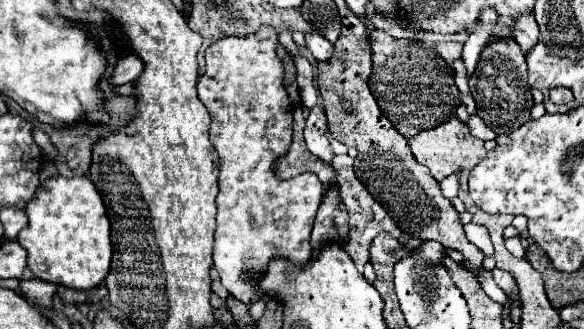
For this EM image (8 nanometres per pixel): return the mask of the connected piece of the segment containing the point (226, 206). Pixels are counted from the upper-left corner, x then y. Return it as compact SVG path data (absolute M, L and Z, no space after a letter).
M261 26L257 32L247 36L223 36L205 50L207 70L197 82L199 100L207 106L211 114L211 144L219 154L219 196L217 196L217 230L215 230L215 250L213 262L221 276L221 284L231 296L243 304L253 304L267 294L259 288L259 280L271 260L285 258L291 264L305 264L311 254L311 226L319 202L323 198L323 184L317 174L305 172L291 180L277 180L273 174L273 158L285 154L291 144L293 126L293 106L287 98L283 86L283 64L275 52L277 34L269 26Z

